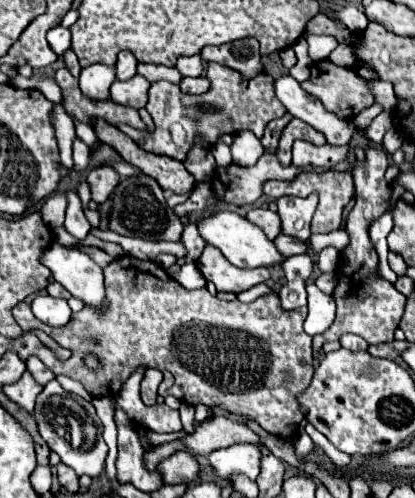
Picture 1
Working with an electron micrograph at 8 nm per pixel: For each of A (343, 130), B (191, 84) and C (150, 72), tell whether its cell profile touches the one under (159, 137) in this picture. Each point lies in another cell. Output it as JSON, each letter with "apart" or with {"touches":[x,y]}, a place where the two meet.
{"A":{"touches":[277,96]},"B":{"touches":[195,94]},"C":{"touches":[165,80]}}

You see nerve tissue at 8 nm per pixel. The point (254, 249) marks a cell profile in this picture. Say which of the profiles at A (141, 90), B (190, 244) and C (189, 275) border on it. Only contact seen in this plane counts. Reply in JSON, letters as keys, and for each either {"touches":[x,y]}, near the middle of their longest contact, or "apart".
{"A":"apart","B":{"touches":[199,234]},"C":"apart"}

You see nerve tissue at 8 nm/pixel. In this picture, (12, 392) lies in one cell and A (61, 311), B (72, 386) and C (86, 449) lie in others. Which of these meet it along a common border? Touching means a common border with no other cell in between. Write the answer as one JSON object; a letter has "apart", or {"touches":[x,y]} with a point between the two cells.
{"A":"apart","B":"apart","C":{"touches":[35,400]}}

